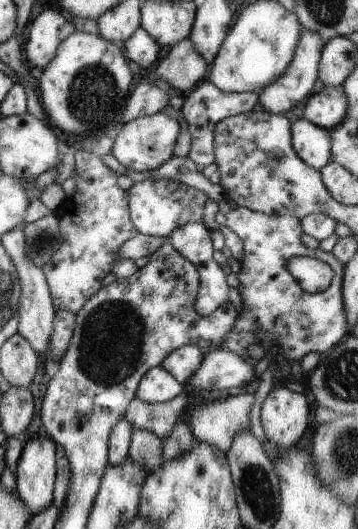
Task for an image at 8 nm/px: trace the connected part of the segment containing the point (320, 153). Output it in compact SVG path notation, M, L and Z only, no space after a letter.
M304 118L296 120L290 128L295 153L304 164L320 170L331 159L329 130L313 125Z

